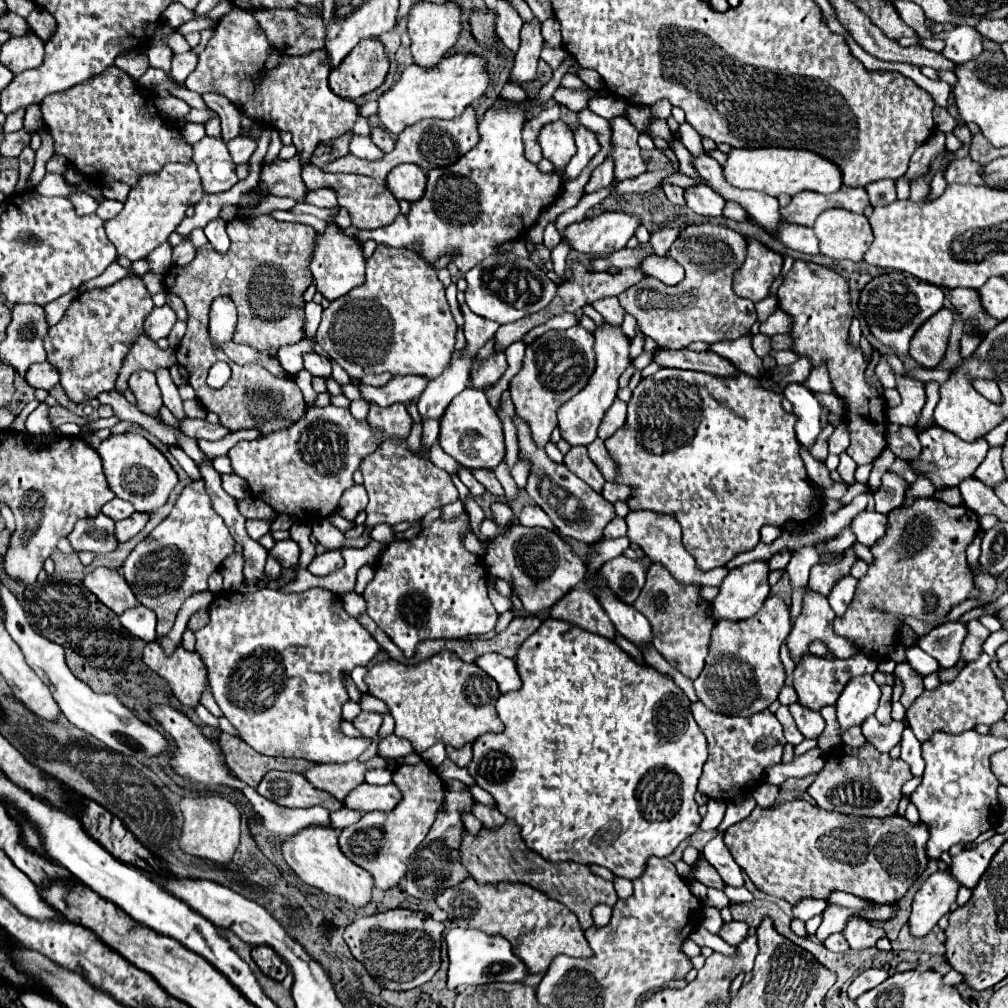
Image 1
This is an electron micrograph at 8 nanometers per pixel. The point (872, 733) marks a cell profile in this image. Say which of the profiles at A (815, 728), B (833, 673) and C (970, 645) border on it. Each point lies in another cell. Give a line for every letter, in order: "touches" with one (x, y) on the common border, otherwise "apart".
A: apart
B: apart
C: apart

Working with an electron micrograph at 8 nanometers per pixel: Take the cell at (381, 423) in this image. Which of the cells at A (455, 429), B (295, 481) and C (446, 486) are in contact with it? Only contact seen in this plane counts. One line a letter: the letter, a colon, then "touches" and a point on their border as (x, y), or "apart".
A: apart
B: touches (373, 430)
C: touches (394, 437)

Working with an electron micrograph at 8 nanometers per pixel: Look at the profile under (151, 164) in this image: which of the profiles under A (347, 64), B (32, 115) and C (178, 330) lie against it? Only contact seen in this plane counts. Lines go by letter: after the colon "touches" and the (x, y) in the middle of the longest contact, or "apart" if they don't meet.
A: apart
B: touches (42, 116)
C: apart

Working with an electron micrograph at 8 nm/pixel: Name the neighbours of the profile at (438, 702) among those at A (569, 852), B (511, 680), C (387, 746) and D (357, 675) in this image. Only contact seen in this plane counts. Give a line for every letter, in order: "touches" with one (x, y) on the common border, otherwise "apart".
A: touches (498, 716)
B: touches (489, 675)
C: touches (405, 739)
D: touches (366, 683)

